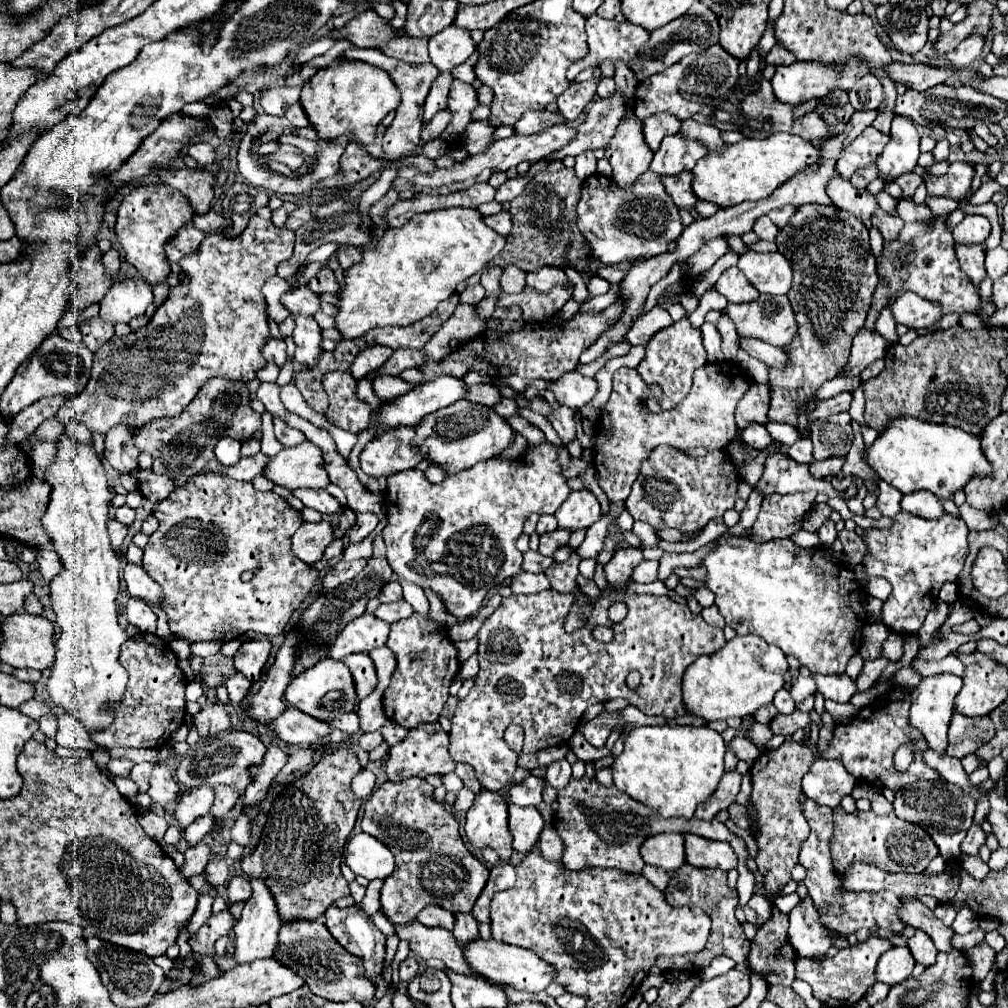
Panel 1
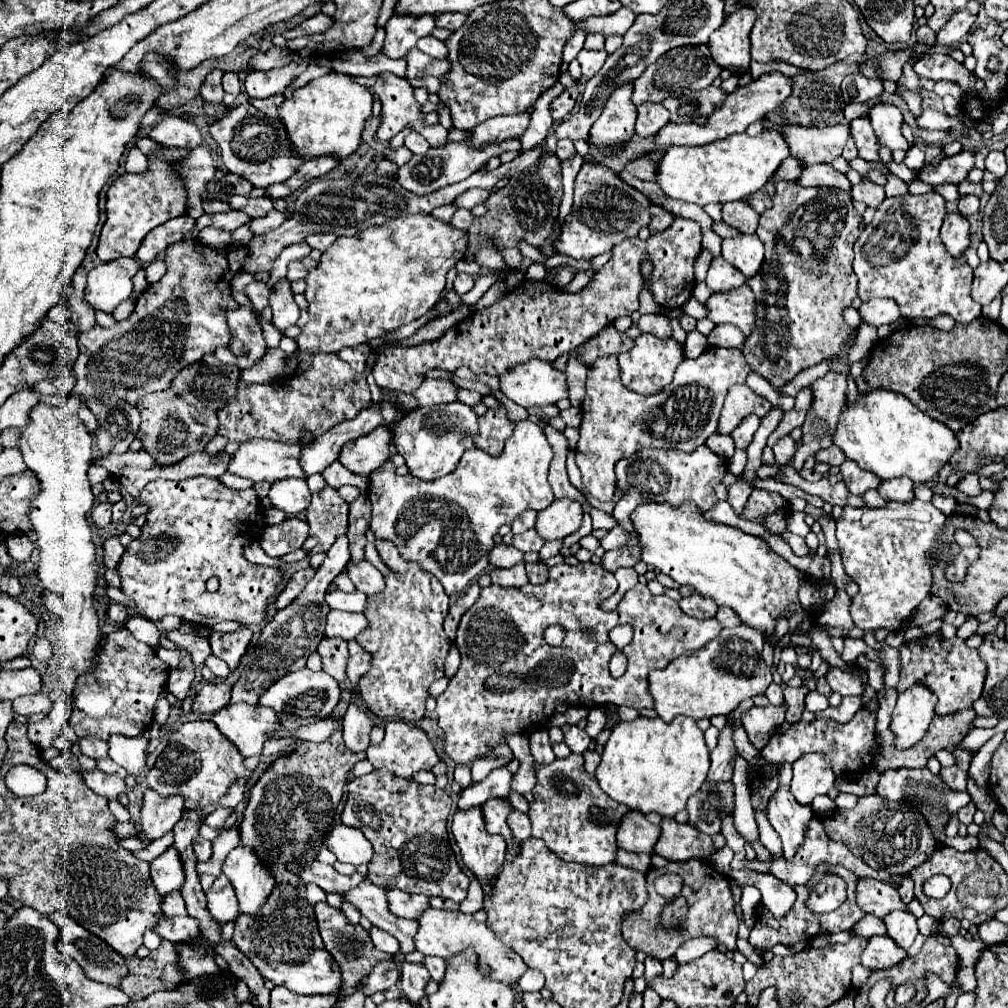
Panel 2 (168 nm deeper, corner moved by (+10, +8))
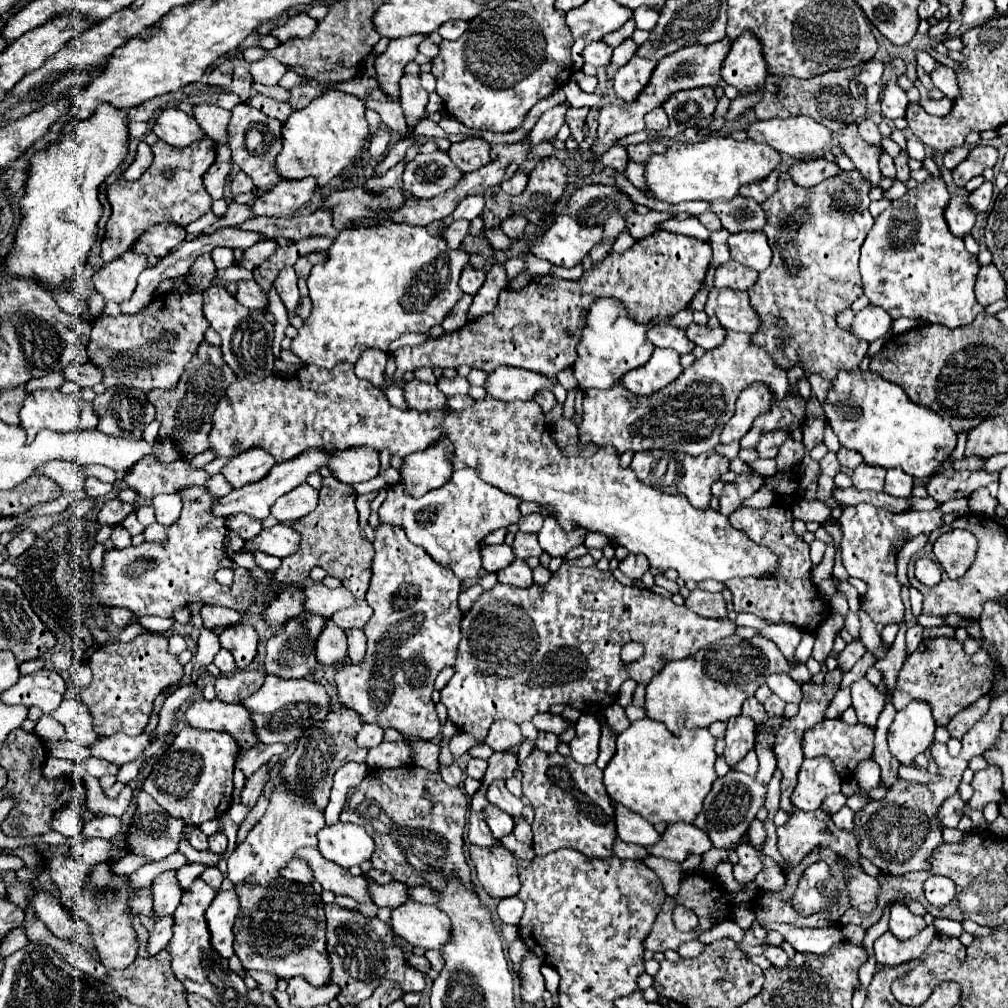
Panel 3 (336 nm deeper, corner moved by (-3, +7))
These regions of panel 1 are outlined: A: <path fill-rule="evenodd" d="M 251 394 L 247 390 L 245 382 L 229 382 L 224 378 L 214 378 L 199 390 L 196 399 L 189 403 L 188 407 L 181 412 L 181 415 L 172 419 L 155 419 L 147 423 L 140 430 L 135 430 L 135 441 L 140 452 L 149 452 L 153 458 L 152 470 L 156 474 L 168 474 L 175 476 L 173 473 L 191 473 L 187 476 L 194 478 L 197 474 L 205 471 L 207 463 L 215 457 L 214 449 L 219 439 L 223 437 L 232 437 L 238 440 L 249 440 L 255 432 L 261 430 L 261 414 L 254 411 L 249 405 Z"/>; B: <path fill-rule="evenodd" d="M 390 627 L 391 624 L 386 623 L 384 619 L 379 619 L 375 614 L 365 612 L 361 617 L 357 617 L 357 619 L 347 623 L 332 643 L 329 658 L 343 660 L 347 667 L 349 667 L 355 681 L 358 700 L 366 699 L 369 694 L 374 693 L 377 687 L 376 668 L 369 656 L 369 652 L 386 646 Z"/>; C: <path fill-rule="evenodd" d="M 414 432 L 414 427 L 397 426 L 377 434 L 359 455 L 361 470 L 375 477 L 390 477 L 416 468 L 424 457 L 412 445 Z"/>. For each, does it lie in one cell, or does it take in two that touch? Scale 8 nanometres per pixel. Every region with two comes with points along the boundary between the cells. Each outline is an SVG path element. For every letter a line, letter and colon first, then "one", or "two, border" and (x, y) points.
A: one
B: two, border (368, 654), (366, 652), (351, 653), (342, 659)
C: one

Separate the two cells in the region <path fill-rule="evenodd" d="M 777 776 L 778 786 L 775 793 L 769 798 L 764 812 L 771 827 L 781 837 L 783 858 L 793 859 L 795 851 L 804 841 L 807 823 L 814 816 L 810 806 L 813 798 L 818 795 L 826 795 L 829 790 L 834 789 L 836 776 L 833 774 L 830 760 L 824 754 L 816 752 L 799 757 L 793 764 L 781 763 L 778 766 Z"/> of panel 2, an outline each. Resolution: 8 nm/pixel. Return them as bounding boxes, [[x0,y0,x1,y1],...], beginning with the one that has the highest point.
[[791,754,835,805],[764,763,814,859]]

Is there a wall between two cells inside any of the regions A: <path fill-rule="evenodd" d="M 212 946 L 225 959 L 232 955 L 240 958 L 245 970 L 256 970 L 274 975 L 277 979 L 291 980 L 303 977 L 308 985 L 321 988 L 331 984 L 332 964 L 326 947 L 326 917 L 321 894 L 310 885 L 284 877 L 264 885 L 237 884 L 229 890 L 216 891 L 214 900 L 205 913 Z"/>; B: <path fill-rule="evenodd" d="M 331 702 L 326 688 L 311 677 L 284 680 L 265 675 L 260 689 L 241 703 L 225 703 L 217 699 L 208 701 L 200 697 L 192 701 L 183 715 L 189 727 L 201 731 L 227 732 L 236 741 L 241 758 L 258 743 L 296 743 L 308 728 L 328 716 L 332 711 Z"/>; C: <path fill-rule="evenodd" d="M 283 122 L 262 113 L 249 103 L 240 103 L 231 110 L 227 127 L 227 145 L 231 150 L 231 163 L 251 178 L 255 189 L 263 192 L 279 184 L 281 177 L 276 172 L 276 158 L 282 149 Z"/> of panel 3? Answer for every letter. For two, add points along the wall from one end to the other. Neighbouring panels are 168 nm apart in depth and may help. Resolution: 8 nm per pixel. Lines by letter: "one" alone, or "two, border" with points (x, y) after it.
A: two, border (235, 886), (236, 897), (239, 900), (239, 911), (232, 924), (232, 947), (235, 954)
B: two, border (241, 702), (251, 713), (252, 728), (256, 737), (261, 742)
C: one

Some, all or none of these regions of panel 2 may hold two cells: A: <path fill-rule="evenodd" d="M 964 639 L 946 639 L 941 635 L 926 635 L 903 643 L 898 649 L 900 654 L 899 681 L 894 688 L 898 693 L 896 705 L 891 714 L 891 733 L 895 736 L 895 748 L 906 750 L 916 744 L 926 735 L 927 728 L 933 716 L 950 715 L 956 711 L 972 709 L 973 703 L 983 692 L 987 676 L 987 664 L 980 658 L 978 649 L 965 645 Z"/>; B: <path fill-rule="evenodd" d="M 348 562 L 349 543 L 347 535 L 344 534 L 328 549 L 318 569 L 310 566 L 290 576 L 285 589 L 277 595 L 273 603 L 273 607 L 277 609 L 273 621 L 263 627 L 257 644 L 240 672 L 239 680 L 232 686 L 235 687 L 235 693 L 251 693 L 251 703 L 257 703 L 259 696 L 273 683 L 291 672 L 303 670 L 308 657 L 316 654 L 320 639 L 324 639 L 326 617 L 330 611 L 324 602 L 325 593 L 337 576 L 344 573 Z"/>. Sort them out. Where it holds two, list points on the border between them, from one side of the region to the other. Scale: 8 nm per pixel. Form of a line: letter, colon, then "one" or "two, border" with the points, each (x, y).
A: two, border (898, 694), (912, 685), (925, 686), (935, 696), (933, 710), (935, 714)
B: two, border (317, 569), (296, 597), (286, 606), (277, 610)

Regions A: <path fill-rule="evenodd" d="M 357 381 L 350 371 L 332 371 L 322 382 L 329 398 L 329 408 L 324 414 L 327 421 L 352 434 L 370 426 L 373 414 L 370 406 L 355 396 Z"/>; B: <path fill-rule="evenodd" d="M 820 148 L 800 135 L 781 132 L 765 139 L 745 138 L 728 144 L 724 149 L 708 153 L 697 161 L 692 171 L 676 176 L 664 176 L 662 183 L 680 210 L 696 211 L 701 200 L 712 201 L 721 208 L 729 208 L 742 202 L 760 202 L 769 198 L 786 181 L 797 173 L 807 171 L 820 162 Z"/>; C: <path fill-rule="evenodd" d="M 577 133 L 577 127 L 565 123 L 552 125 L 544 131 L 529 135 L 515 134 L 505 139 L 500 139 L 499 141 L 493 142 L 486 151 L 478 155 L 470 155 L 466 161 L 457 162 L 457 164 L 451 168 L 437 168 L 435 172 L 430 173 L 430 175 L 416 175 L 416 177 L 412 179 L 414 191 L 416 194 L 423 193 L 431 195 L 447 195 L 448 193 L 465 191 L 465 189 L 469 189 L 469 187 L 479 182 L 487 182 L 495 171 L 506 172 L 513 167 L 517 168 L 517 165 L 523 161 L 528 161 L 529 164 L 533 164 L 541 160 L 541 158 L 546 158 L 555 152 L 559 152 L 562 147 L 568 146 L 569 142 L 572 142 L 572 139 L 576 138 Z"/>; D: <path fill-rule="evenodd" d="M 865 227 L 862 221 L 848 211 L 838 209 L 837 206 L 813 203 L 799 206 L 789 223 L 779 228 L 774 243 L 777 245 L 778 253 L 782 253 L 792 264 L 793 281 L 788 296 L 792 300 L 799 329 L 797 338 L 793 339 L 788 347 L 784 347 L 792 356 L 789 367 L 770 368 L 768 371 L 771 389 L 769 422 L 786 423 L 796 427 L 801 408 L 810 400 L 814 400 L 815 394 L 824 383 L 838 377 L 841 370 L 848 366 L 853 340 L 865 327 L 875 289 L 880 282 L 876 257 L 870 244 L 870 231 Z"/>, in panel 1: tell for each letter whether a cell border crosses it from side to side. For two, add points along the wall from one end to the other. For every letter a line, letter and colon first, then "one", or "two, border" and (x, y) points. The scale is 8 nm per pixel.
A: one
B: two, border (692, 171), (692, 189), (701, 199)
C: one
D: one

